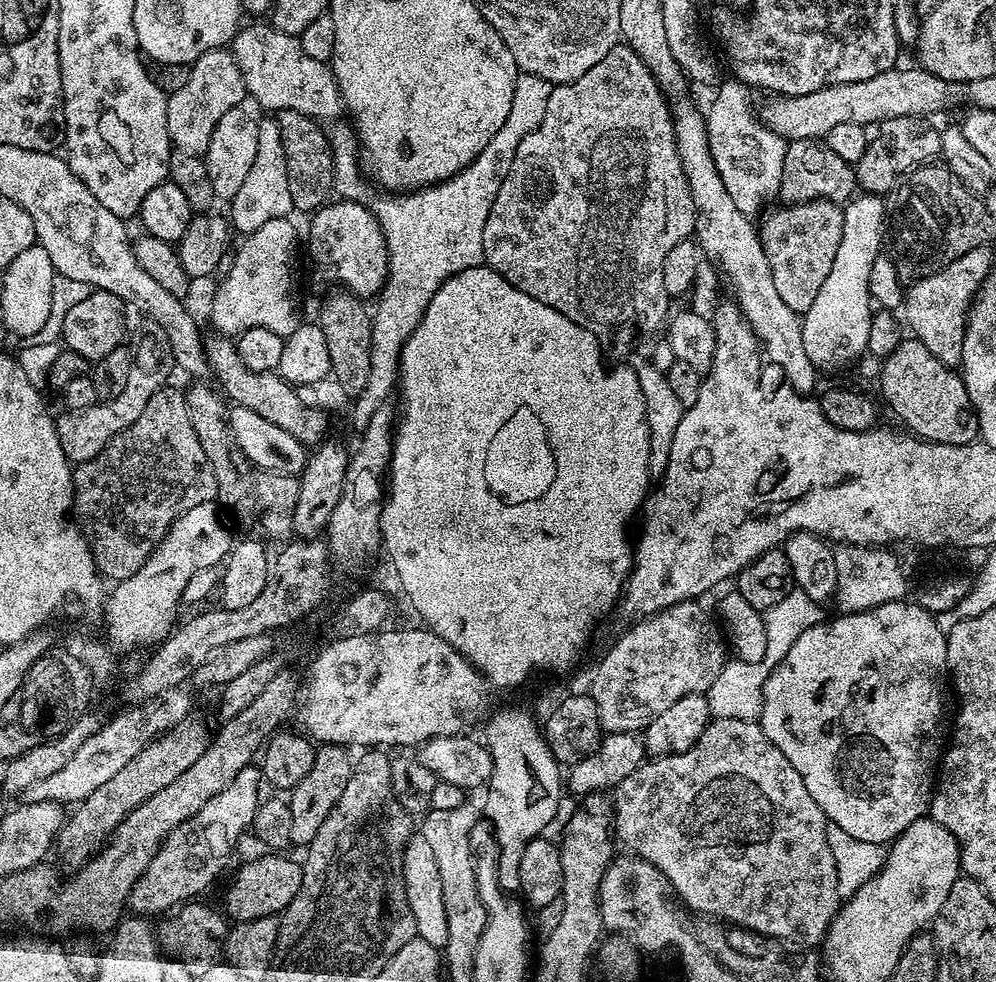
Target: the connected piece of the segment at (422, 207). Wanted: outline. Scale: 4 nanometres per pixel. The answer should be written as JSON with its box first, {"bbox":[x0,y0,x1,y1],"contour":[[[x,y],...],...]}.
{"bbox":[327,72,553,430],"contour":[[[520,72],[514,82],[514,102],[506,122],[502,122],[502,130],[490,138],[486,150],[478,154],[475,162],[467,164],[449,180],[403,194],[378,190],[375,183],[362,175],[358,141],[351,123],[332,122],[327,125],[328,145],[332,147],[334,162],[333,193],[340,200],[369,208],[384,231],[388,247],[388,277],[375,301],[376,312],[374,308],[371,313],[370,378],[366,378],[366,390],[355,397],[353,404],[356,405],[348,416],[356,430],[370,426],[370,418],[389,401],[391,392],[393,395],[398,384],[404,344],[410,334],[414,334],[430,298],[434,298],[436,291],[454,274],[484,264],[482,234],[486,230],[486,218],[506,174],[510,174],[510,166],[514,162],[514,154],[518,154],[522,138],[538,130],[542,118],[546,118],[546,102],[553,87],[546,78]]]}

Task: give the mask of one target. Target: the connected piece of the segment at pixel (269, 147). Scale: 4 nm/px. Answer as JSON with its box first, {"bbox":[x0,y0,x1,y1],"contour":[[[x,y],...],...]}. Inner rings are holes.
{"bbox":[230,118,293,234],"contour":[[[274,118],[261,119],[258,123],[258,151],[254,153],[254,163],[247,178],[242,181],[242,187],[230,201],[230,208],[231,227],[240,234],[258,230],[258,226],[266,226],[266,222],[274,222],[274,218],[293,215],[290,182],[286,178],[286,153],[282,150],[282,134],[278,134],[278,122]]]}

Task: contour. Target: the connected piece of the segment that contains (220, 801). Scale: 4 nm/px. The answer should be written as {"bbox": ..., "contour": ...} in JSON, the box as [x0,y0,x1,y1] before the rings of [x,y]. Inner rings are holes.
{"bbox":[127,766,262,918],"contour":[[[249,766],[238,770],[236,777],[221,792],[214,794],[214,798],[210,798],[202,810],[169,832],[150,866],[146,866],[142,878],[138,878],[128,895],[127,907],[141,918],[159,917],[171,913],[181,902],[199,897],[196,896],[199,892],[206,891],[227,866],[240,835],[251,829],[256,809],[262,803],[260,784],[262,773],[259,767]]]}

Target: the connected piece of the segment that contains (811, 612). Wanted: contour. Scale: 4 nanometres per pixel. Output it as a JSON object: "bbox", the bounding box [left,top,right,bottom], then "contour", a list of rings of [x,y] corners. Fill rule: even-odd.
{"bbox":[708,590,821,721],"contour":[[[794,590],[778,606],[770,606],[763,613],[766,634],[768,635],[768,649],[763,661],[758,664],[747,664],[735,658],[725,659],[722,670],[718,670],[718,678],[708,687],[708,705],[713,717],[717,720],[722,718],[734,718],[735,720],[759,721],[760,711],[764,705],[764,687],[769,671],[779,664],[780,659],[798,642],[798,638],[806,630],[813,628],[815,624],[821,623],[821,605],[811,600],[805,592]]]}

